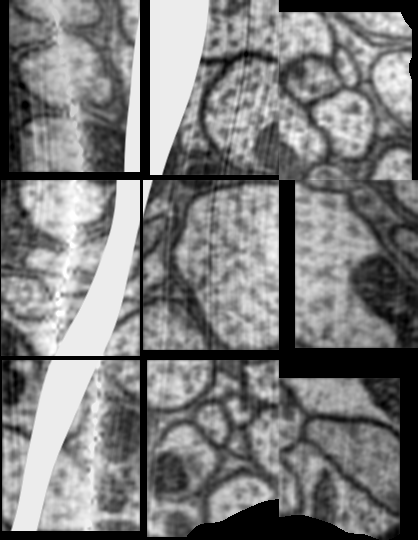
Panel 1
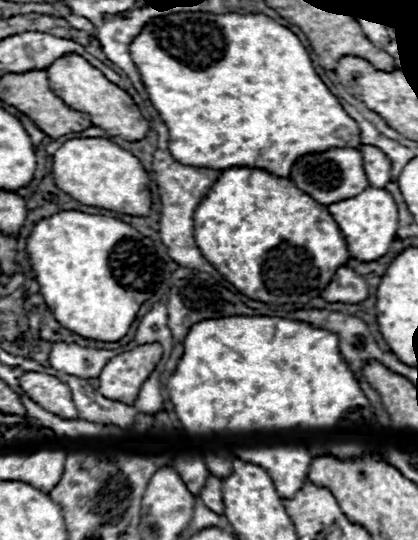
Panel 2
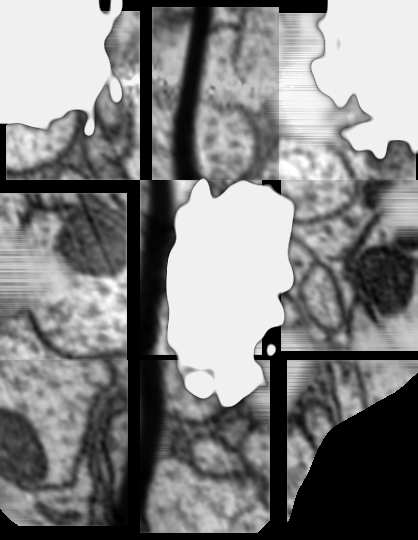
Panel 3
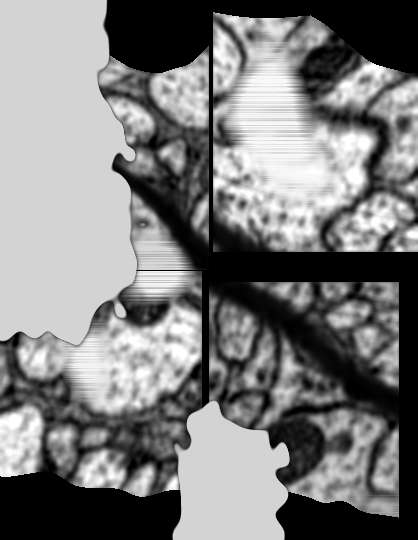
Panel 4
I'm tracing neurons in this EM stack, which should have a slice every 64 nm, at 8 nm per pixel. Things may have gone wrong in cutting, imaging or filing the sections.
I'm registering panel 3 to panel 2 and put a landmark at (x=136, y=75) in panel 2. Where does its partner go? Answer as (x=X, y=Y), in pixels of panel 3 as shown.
(x=80, y=454)

